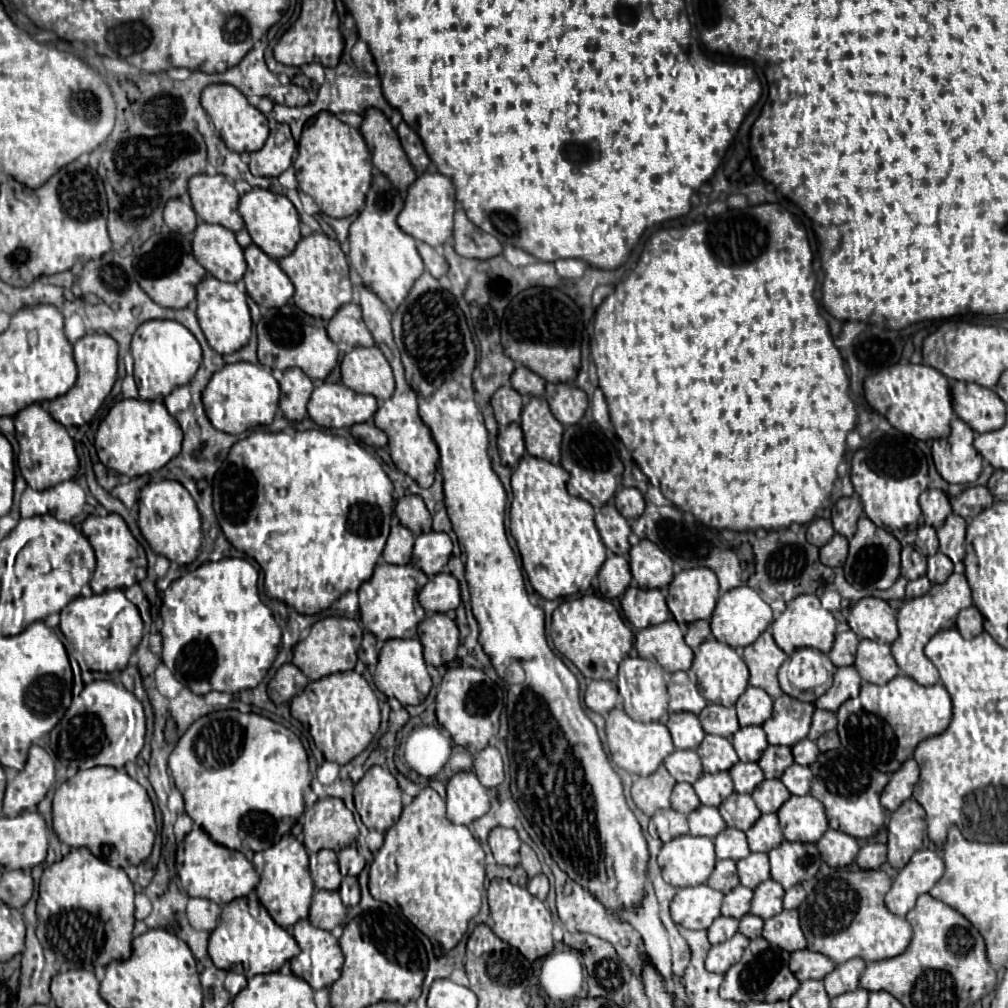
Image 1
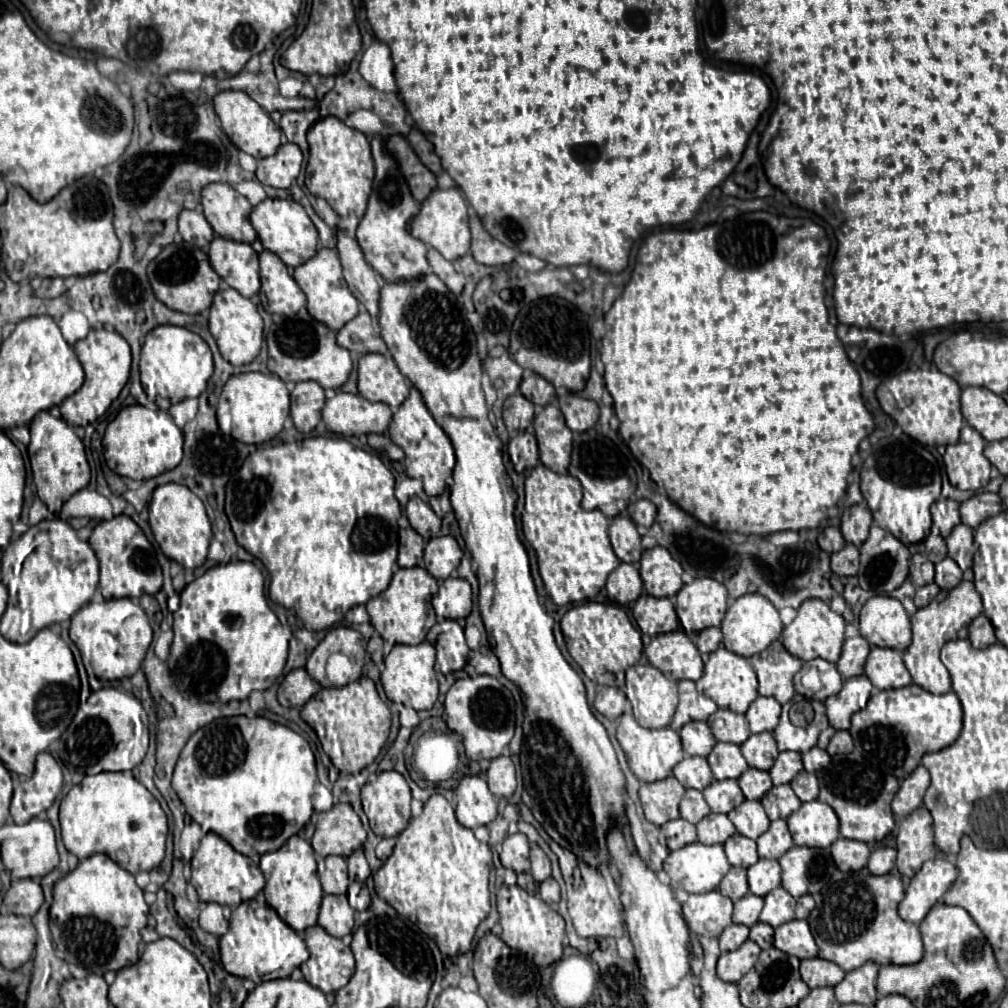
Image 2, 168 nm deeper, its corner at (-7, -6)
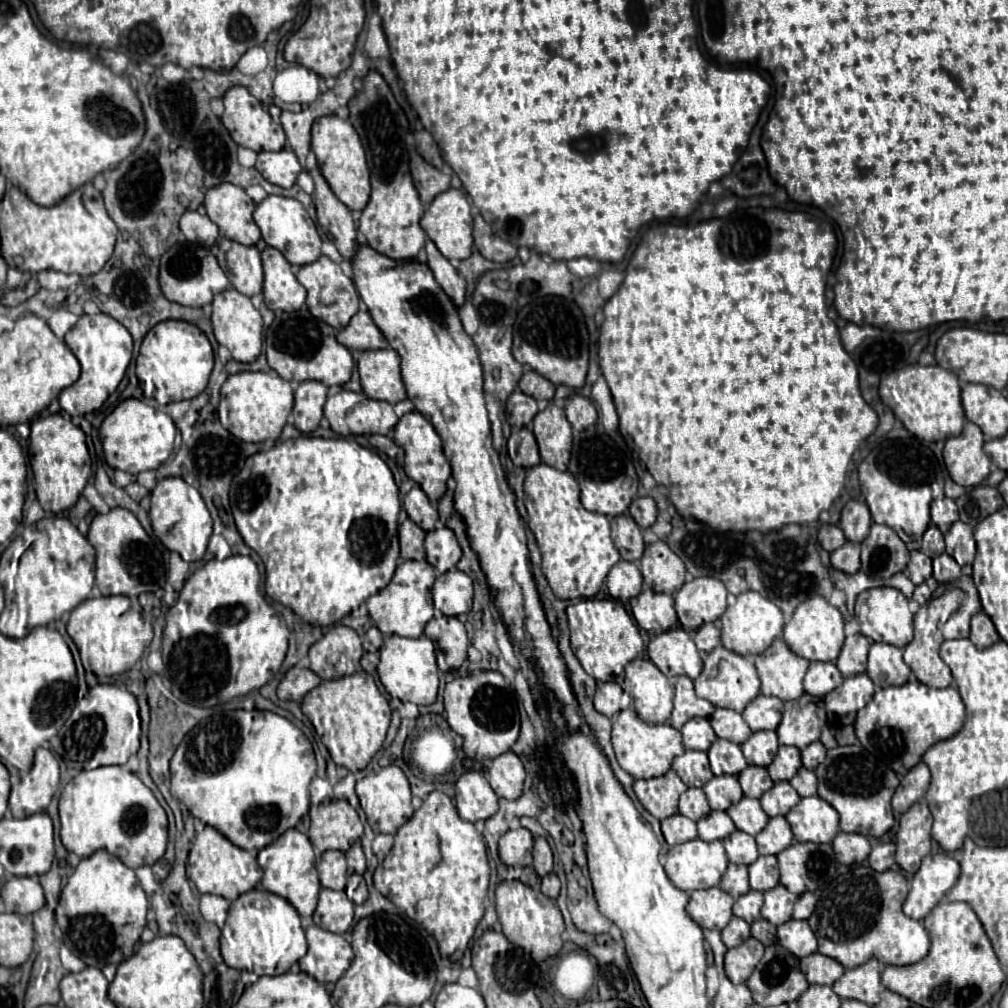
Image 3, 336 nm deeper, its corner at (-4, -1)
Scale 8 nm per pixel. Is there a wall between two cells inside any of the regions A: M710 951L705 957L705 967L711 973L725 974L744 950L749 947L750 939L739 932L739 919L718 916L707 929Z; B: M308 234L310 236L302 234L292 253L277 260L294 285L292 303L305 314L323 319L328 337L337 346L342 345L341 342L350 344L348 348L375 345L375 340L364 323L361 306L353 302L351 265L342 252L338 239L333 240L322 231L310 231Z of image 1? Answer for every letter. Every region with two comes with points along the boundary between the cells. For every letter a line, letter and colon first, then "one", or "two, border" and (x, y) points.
A: two, border (738, 932), (736, 931), (724, 941), (711, 945)
B: two, border (353, 302), (344, 303), (326, 322)

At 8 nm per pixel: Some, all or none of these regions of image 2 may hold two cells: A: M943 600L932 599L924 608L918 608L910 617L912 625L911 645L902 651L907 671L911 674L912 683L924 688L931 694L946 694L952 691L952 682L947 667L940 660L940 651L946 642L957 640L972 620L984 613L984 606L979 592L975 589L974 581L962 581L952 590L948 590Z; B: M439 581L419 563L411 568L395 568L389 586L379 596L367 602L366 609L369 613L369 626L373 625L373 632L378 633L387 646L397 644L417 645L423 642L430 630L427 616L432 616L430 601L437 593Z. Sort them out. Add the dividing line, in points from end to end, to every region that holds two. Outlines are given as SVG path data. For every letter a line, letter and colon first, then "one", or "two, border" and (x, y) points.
A: one
B: one

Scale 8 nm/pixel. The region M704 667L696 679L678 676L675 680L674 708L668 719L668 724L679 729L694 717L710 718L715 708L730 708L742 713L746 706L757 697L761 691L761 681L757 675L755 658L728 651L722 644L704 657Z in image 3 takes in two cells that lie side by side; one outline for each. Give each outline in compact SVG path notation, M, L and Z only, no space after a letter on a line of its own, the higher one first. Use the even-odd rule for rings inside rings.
M721 644L706 654L703 662L702 672L693 679L693 685L696 695L710 701L715 708L730 708L741 714L746 706L761 693L761 681L757 675L753 656L738 655L734 651L728 651Z
M678 676L675 683L674 708L668 724L680 730L689 719L694 717L710 718L710 715L714 713L715 705L696 695L693 679L687 676Z

